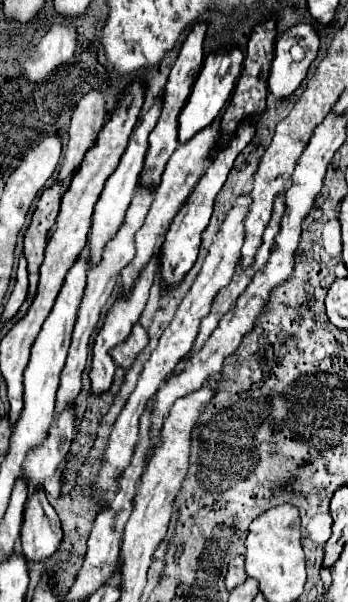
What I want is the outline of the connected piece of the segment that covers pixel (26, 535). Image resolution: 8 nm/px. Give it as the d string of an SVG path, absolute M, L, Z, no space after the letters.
M33 490L31 496L27 498L25 518L21 522L21 544L23 544L25 558L27 560L45 560L45 558L49 558L51 554L57 552L57 548L61 544L61 536L63 536L63 530L61 530L59 518L57 518L55 510L51 508L51 504L47 502L45 492L43 490Z

